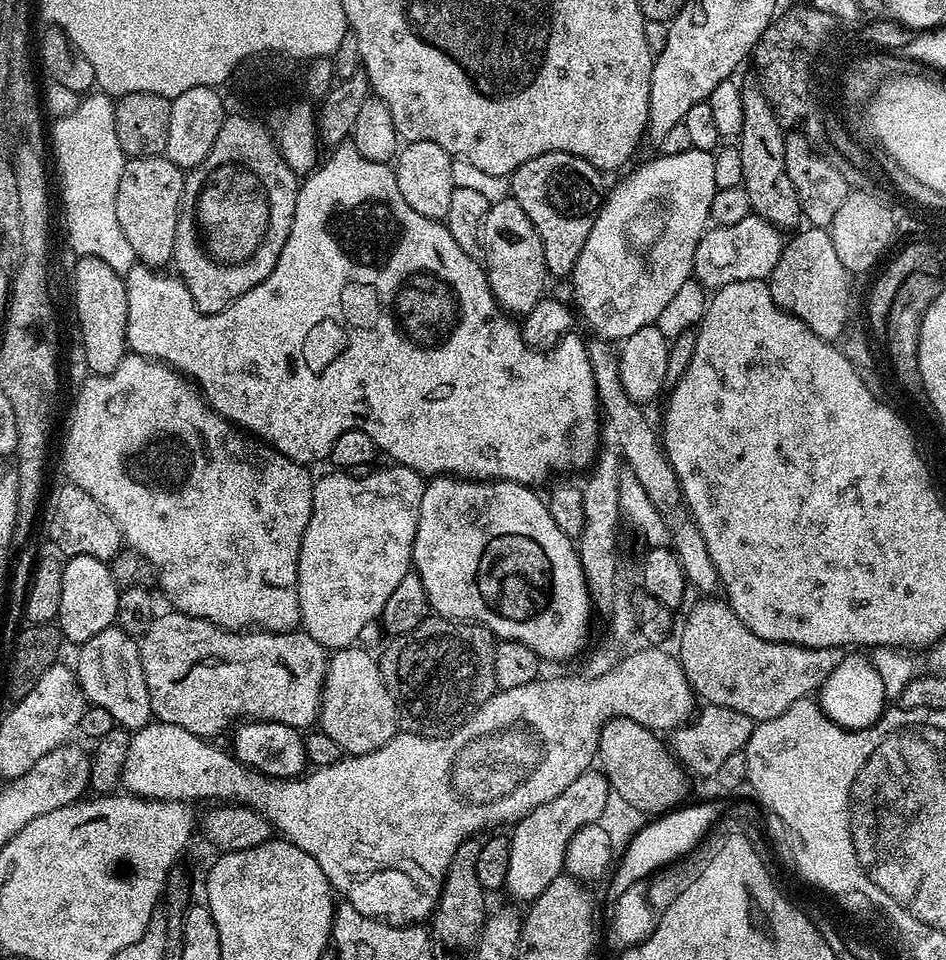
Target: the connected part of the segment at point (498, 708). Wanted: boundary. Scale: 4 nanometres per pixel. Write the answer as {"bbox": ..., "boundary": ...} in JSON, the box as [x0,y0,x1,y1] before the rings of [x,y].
{"bbox":[120,646,698,926],"boundary":[[[654,646],[642,647],[631,653],[624,660],[620,660],[608,674],[602,674],[601,677],[581,674],[581,676],[552,676],[549,680],[544,679],[537,678],[534,682],[526,682],[526,686],[499,689],[482,707],[476,709],[460,727],[449,732],[447,736],[419,736],[413,732],[400,730],[390,738],[390,742],[386,742],[380,749],[375,749],[373,752],[361,756],[349,755],[347,758],[341,758],[337,764],[317,768],[299,778],[264,776],[261,772],[255,772],[253,768],[248,768],[240,763],[231,751],[224,749],[223,752],[222,749],[215,748],[212,745],[215,743],[209,742],[205,737],[190,734],[190,730],[182,730],[182,726],[149,722],[146,727],[131,733],[130,750],[126,750],[126,762],[120,779],[123,787],[128,787],[125,789],[131,795],[145,800],[197,802],[196,800],[213,799],[212,801],[239,802],[246,808],[252,808],[255,812],[263,814],[283,839],[290,841],[291,844],[297,844],[302,850],[306,850],[306,854],[310,854],[310,858],[314,858],[318,862],[318,866],[322,866],[322,874],[326,874],[333,889],[339,895],[341,892],[344,895],[341,897],[346,898],[347,903],[352,904],[354,910],[358,910],[358,914],[368,916],[371,920],[380,920],[383,924],[420,926],[436,910],[436,903],[444,885],[444,875],[458,850],[458,846],[462,846],[462,842],[473,839],[477,834],[480,834],[483,828],[492,828],[495,824],[509,823],[508,825],[511,825],[523,816],[529,816],[538,806],[558,798],[558,794],[562,794],[562,790],[566,790],[566,786],[570,786],[570,782],[574,782],[574,778],[578,778],[593,767],[594,761],[597,759],[596,747],[598,746],[599,734],[608,720],[614,719],[616,716],[630,718],[641,723],[642,726],[652,729],[657,734],[668,734],[671,733],[672,729],[688,723],[698,704],[697,697],[693,693],[679,659],[673,653],[671,656],[670,653],[663,652],[662,649],[654,648]]]}

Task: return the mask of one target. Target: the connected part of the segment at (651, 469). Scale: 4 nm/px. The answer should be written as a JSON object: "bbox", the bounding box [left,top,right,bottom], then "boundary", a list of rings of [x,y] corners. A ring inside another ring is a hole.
{"bbox":[588,342,721,594],"boundary":[[[612,342],[605,343],[604,348],[589,347],[588,357],[596,383],[596,394],[599,407],[608,415],[610,423],[616,427],[616,440],[618,451],[626,461],[627,466],[646,490],[647,497],[654,502],[654,507],[665,520],[666,526],[672,534],[671,549],[676,553],[678,562],[684,571],[684,578],[693,589],[697,588],[700,594],[712,594],[721,587],[720,575],[710,562],[710,550],[706,550],[706,542],[698,530],[696,523],[689,516],[687,507],[680,494],[680,483],[670,466],[661,435],[648,420],[647,411],[636,404],[626,394],[620,381],[620,353],[617,345]]]}

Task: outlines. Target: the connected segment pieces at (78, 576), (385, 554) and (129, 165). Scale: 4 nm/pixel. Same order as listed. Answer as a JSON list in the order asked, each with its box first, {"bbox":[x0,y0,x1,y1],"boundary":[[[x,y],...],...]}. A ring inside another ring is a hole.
[{"bbox":[58,556,121,646],"boundary":[[[69,556],[63,561],[62,570],[62,606],[58,606],[58,631],[65,641],[73,640],[76,646],[85,644],[94,634],[113,627],[116,624],[116,611],[121,589],[116,587],[111,567],[105,561],[89,556]]]},{"bbox":[298,463,425,650],"boundary":[[[393,463],[392,468],[374,470],[368,477],[354,478],[348,476],[347,471],[332,470],[329,476],[324,476],[315,481],[312,485],[312,513],[310,522],[304,531],[302,546],[300,547],[300,557],[298,558],[298,602],[300,603],[300,624],[303,631],[310,634],[326,650],[347,648],[355,645],[356,640],[364,632],[364,627],[371,620],[375,621],[380,615],[382,606],[386,606],[390,594],[394,594],[394,589],[398,587],[398,582],[406,578],[406,574],[412,568],[412,547],[414,546],[414,534],[418,530],[418,510],[422,506],[422,494],[424,493],[425,477],[420,473],[404,468],[398,463]]]},{"bbox":[114,155,185,270],"boundary":[[[167,155],[137,156],[129,159],[122,170],[114,202],[118,226],[122,226],[122,234],[126,234],[126,242],[130,242],[137,261],[149,268],[160,270],[165,267],[163,264],[172,264],[185,175],[185,169],[179,168]]]}]

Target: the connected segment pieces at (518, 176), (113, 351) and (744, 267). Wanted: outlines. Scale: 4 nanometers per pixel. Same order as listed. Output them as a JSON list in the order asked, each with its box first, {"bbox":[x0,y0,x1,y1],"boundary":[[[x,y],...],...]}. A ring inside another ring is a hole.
[{"bbox":[511,152,606,277],"boundary":[[[551,152],[538,158],[530,158],[530,162],[512,173],[511,199],[516,200],[522,210],[526,210],[526,218],[534,222],[538,238],[542,238],[549,277],[571,277],[578,262],[578,254],[582,254],[582,246],[586,246],[586,238],[590,238],[596,213],[606,199],[606,184],[604,188],[603,179],[605,177],[600,169],[565,152]]]},{"bbox":[72,256,129,376],"boundary":[[[82,256],[75,261],[72,268],[72,296],[76,299],[76,324],[80,327],[79,347],[84,350],[86,366],[89,373],[105,376],[114,370],[118,370],[120,363],[124,361],[129,351],[128,335],[126,334],[126,285],[124,276],[114,271],[102,258]]]},{"bbox":[692,214,786,290],"boundary":[[[755,214],[742,218],[742,222],[734,222],[734,226],[718,224],[709,227],[694,254],[692,271],[695,279],[708,290],[721,288],[730,282],[764,280],[771,276],[784,249],[786,240],[780,236],[783,236],[781,229]]]}]

